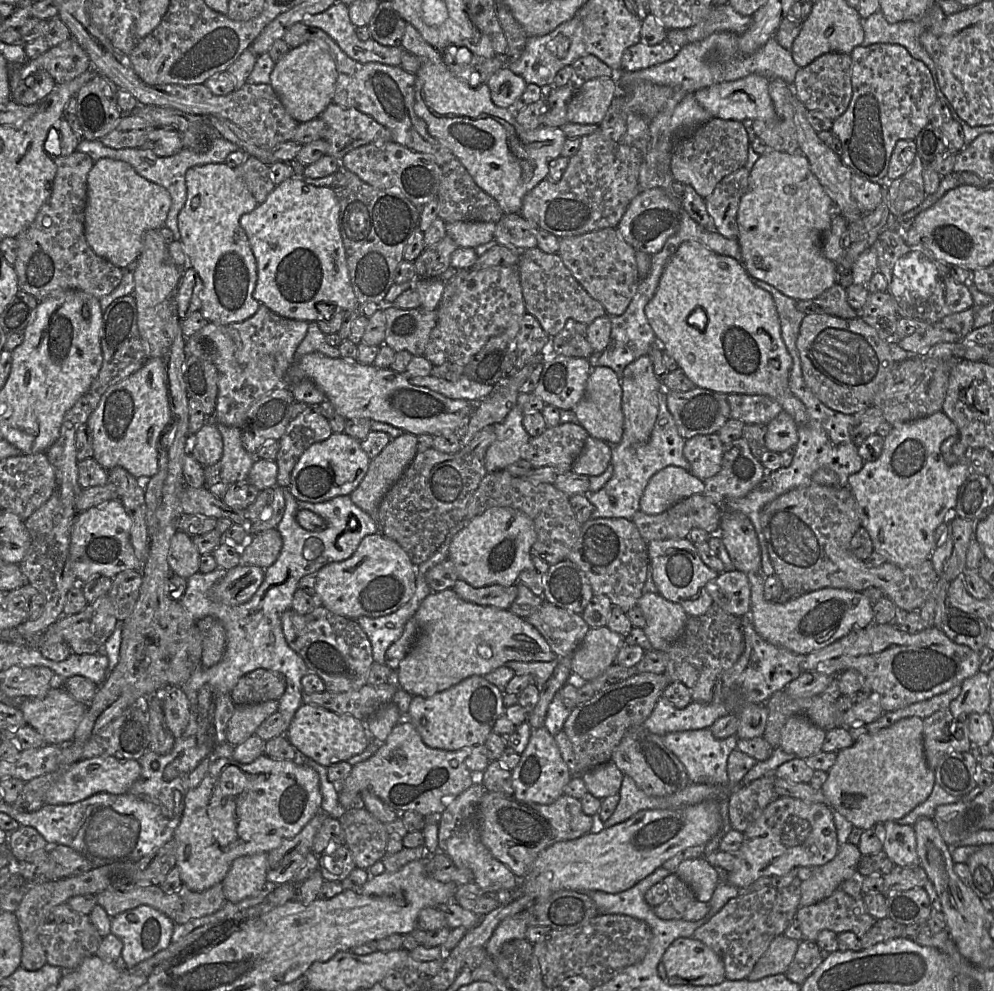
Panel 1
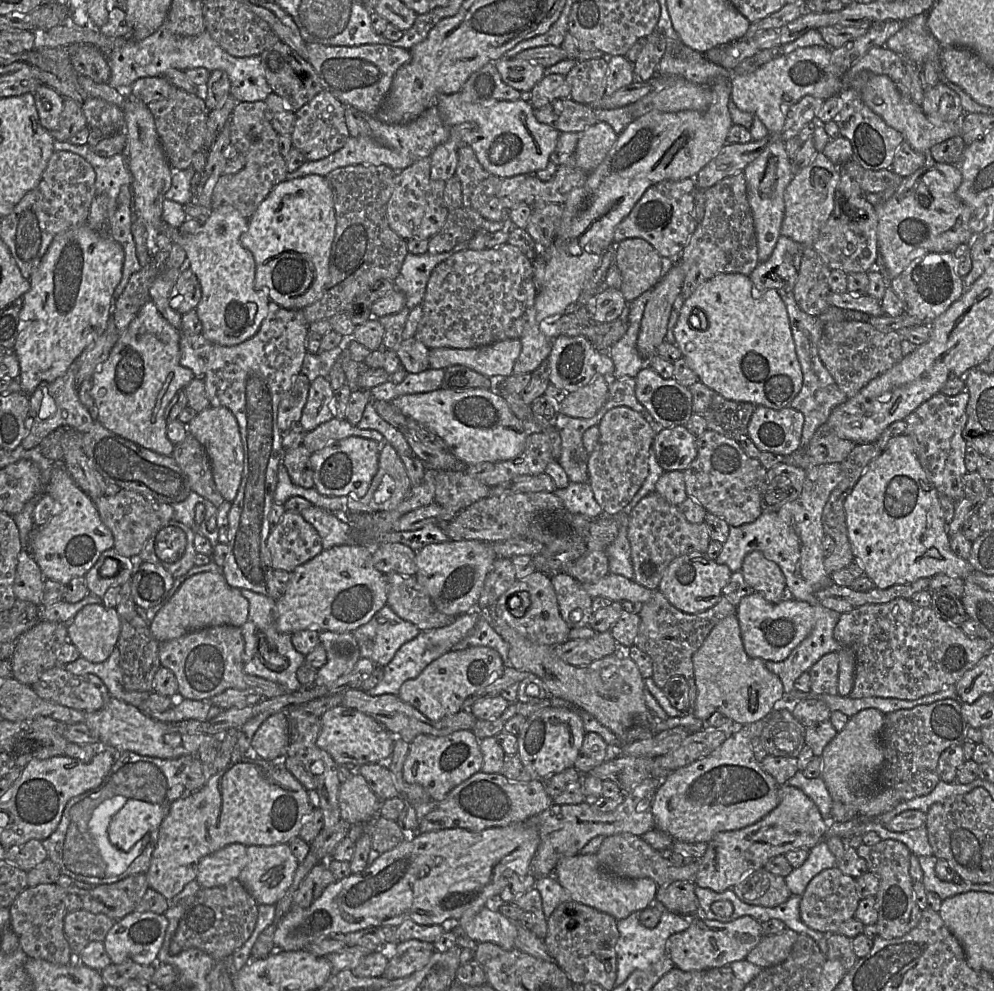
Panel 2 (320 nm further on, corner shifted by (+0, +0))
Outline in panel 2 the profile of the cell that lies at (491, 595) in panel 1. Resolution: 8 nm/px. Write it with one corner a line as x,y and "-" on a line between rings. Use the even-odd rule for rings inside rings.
398,573
386,574
387,605
403,620
411,622
420,631
451,624
456,617
439,612
416,576

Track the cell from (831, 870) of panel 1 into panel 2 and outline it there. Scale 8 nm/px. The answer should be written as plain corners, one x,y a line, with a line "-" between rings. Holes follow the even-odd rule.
693,915
686,930
667,939
667,954
682,971
700,971
729,965
745,959
760,942
763,937
761,924
751,916
742,916
731,922
720,922
705,919
702,915

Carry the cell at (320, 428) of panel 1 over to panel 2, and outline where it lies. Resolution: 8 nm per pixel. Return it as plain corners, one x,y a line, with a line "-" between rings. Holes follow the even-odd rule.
319,376
311,383
300,419
300,425
307,432
335,417
334,397
328,377

